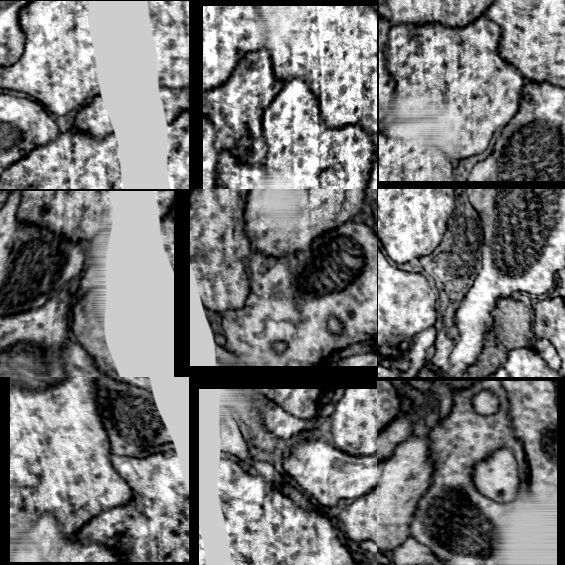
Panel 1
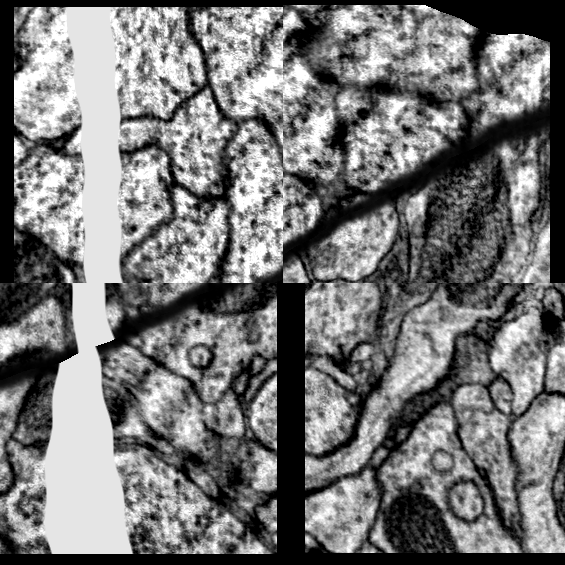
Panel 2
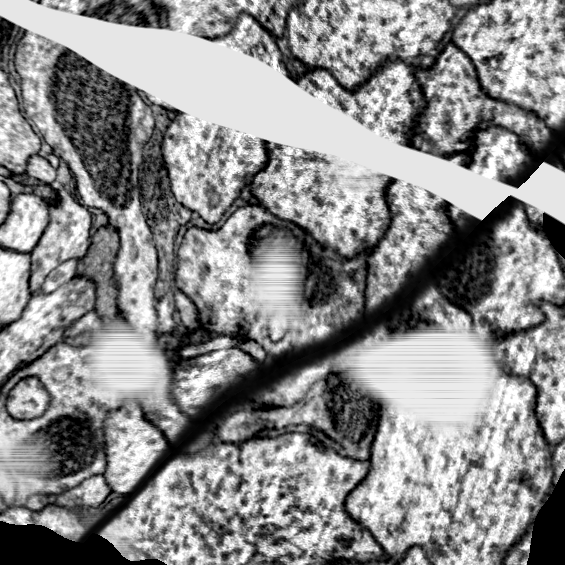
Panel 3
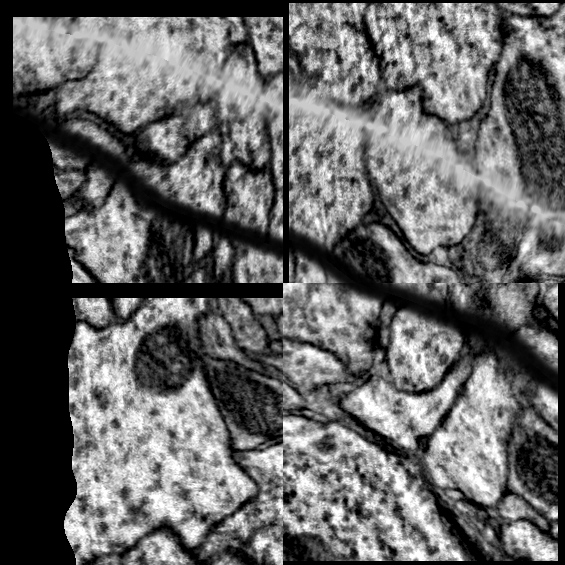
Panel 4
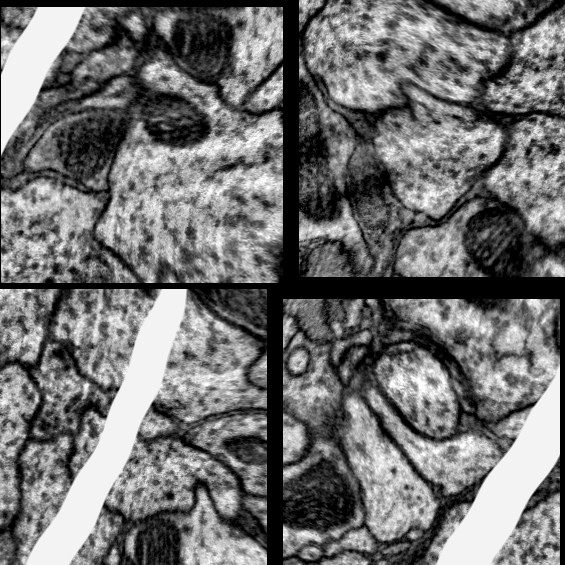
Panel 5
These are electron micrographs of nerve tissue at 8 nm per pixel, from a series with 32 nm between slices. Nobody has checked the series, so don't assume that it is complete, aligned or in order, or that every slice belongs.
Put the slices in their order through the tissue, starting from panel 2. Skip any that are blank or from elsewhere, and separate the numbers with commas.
2, 3, 1, 5, 4

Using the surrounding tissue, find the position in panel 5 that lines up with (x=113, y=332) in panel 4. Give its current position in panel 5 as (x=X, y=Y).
(x=241, y=117)

